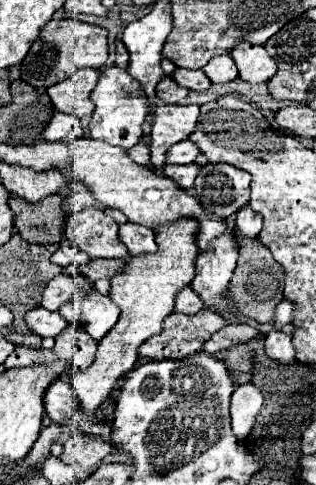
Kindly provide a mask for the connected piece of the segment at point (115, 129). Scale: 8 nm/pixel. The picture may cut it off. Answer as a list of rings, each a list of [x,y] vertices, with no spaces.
[[[117,66],[105,68],[99,76],[95,90],[91,92],[91,100],[95,102],[95,112],[89,122],[89,138],[105,140],[113,146],[121,146],[125,152],[131,150],[143,134],[141,126],[147,116],[147,98],[143,96],[145,94],[141,92],[139,84],[131,76],[127,76],[123,68]]]

